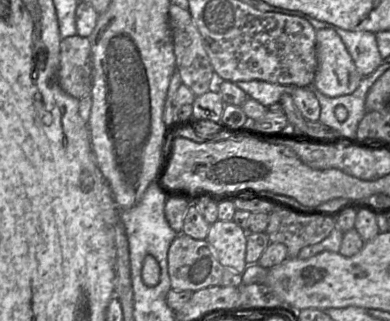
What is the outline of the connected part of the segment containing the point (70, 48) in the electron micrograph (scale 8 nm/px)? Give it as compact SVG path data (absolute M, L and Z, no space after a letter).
M76 34L61 39L56 82L65 93L77 99L91 95L91 45L87 37Z

